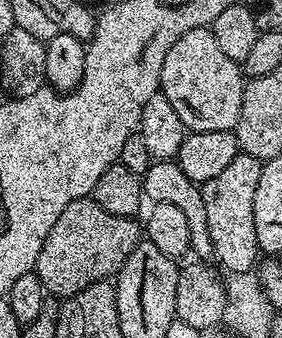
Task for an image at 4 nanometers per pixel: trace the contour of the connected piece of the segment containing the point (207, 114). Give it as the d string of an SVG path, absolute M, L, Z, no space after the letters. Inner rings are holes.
M211 28L195 29L186 31L186 35L182 35L182 39L170 47L166 63L162 63L159 92L170 99L185 130L194 133L226 131L235 130L238 123L245 84L241 66L219 49Z

